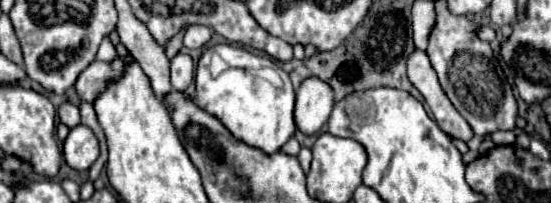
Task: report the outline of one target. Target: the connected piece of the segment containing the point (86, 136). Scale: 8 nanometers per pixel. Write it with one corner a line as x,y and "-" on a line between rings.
77,125
69,131
63,143
63,157
69,167
77,171
89,169
99,157
99,141
85,125

